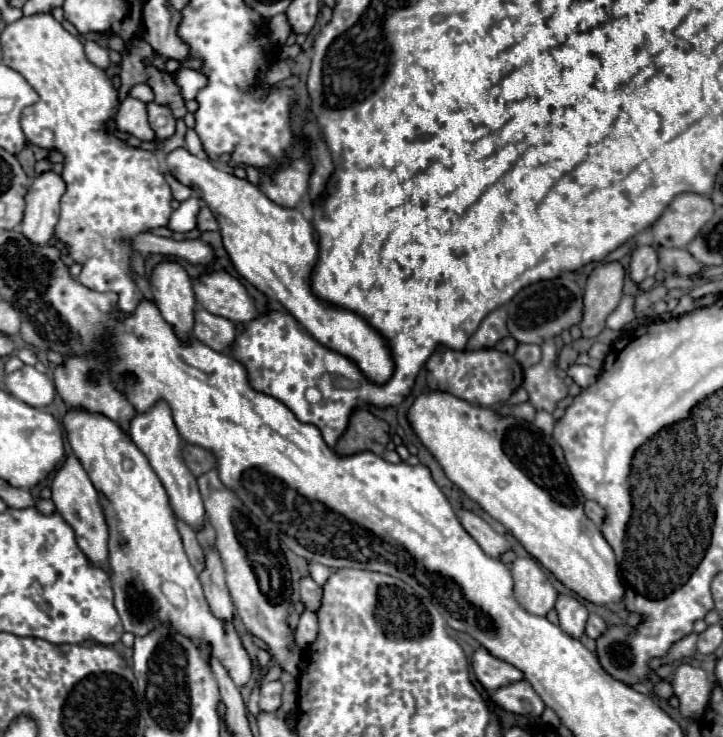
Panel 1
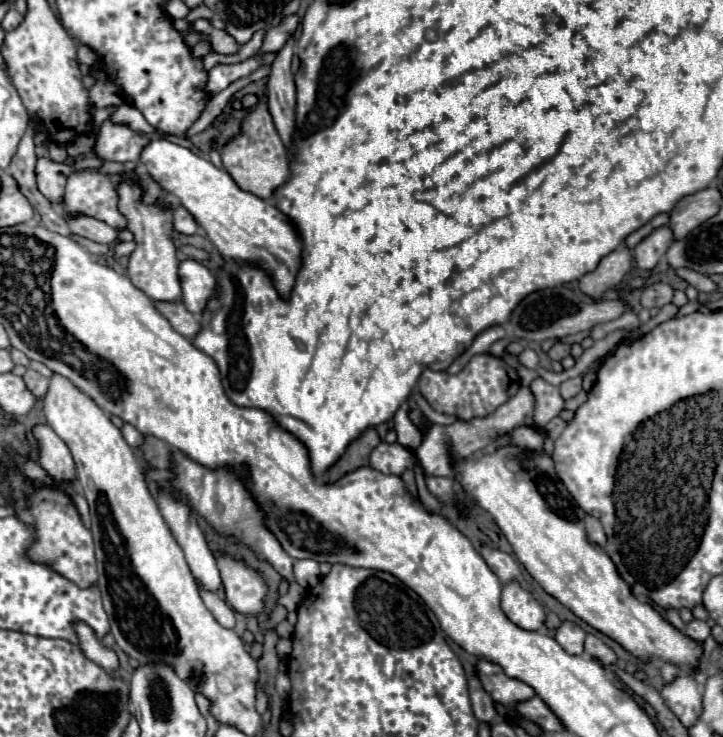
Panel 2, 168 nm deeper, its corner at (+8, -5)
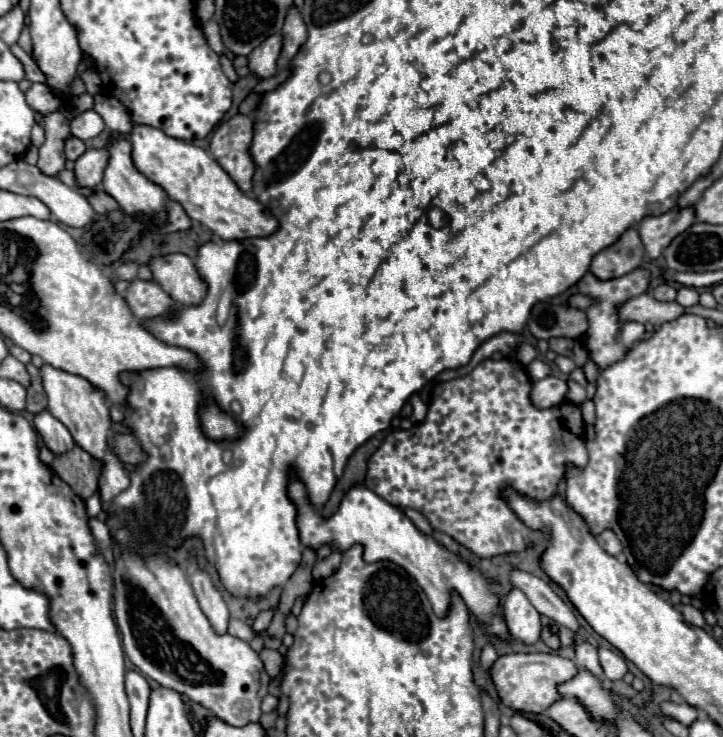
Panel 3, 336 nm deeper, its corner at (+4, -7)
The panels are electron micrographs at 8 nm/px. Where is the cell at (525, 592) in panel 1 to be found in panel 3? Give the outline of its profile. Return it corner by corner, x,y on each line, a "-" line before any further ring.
513,588
503,602
503,618
515,640
533,644
541,636
541,614
533,608
529,598

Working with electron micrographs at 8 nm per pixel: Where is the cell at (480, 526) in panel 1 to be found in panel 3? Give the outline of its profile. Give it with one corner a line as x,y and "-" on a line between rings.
511,570
509,576
511,584
519,590
523,590
529,598
529,602
535,606
535,610
547,618
551,618
555,624
559,626
567,626
569,630
577,630
577,618
573,614
573,610
569,608
569,604
565,604
547,582
543,582
541,578
523,572
523,570

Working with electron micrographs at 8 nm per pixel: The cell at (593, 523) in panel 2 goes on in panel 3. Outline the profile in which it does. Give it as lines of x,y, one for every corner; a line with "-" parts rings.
611,530
601,532
601,534
597,536
597,540
599,540
599,546
601,546
605,552
609,552
611,556
617,556
617,554
621,552
621,544
619,544
617,536
615,536

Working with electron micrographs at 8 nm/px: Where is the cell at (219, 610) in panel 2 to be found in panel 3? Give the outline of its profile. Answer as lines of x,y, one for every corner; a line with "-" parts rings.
229,618
229,630
227,630
231,636
237,636
237,638
241,638
241,640
251,640
255,634
253,634
253,630
245,624
245,622
241,622
241,620
237,620
237,618

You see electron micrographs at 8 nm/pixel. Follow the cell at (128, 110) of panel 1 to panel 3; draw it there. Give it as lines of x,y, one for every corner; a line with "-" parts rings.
107,148
87,150
75,162
77,186
97,188
97,184
101,184
101,178
103,178
103,172
105,172
107,164
109,164
109,150

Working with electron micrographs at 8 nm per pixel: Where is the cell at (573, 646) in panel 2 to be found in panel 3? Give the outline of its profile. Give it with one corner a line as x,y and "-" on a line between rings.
579,642
575,644
575,664
579,668
587,668
595,676
603,678
603,672
599,668
599,658
597,658
597,648
591,646
589,642

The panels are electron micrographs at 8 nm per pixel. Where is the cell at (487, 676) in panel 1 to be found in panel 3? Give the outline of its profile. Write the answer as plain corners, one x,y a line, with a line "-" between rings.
505,654
499,656
491,668
491,678
501,702
519,712
545,712
555,700
559,700
557,684
573,678
577,666
555,654

